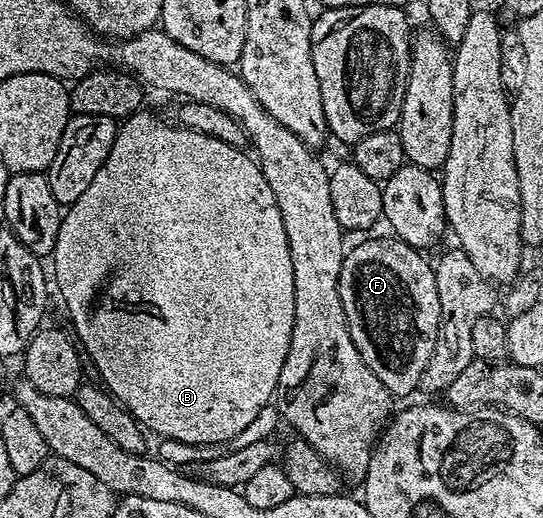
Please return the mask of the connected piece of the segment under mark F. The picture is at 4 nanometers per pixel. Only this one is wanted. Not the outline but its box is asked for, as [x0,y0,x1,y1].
[339,235,441,398]

